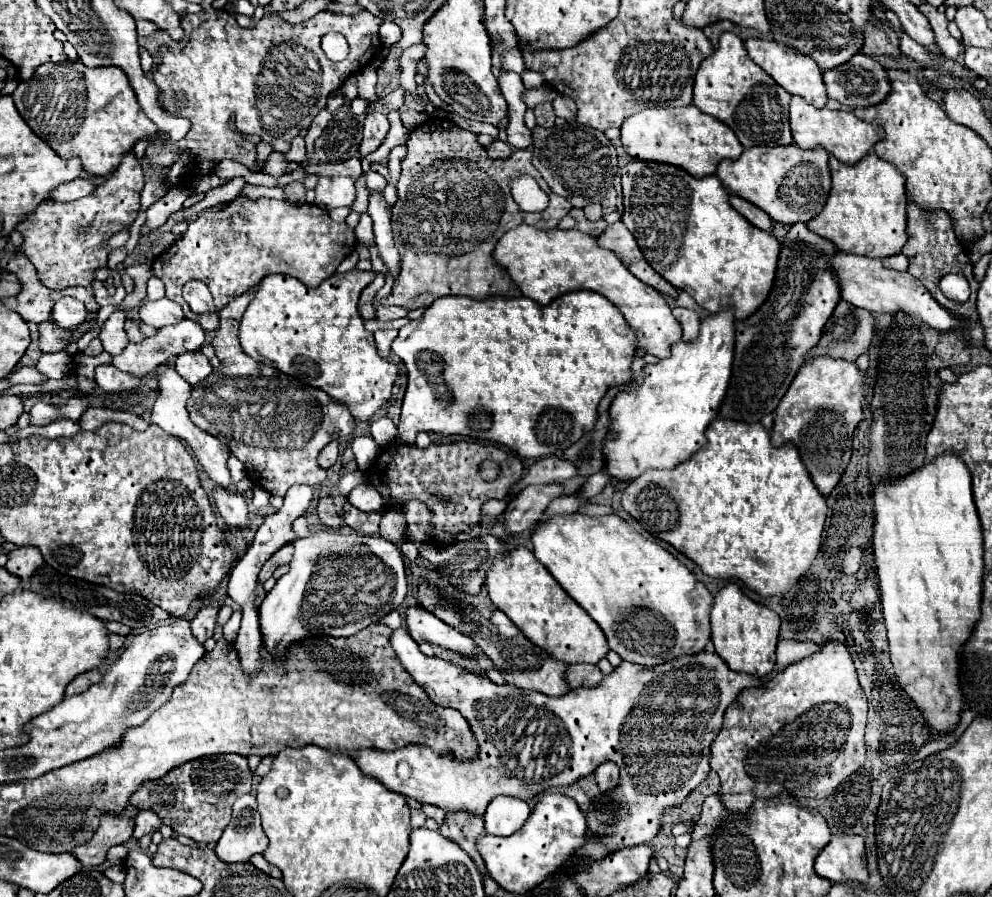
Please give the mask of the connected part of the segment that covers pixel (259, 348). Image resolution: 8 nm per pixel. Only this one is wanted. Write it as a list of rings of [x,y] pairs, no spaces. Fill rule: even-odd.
[[[357,268],[345,274],[333,274],[319,286],[309,288],[297,278],[283,274],[269,274],[261,280],[255,298],[245,310],[239,326],[239,342],[247,356],[253,360],[273,366],[303,384],[327,392],[333,400],[345,404],[355,420],[369,422],[375,412],[379,412],[391,398],[391,390],[399,376],[399,368],[393,362],[383,360],[377,354],[373,334],[363,328],[363,318],[359,316],[357,302],[361,290],[373,280],[375,272],[361,271]]]

